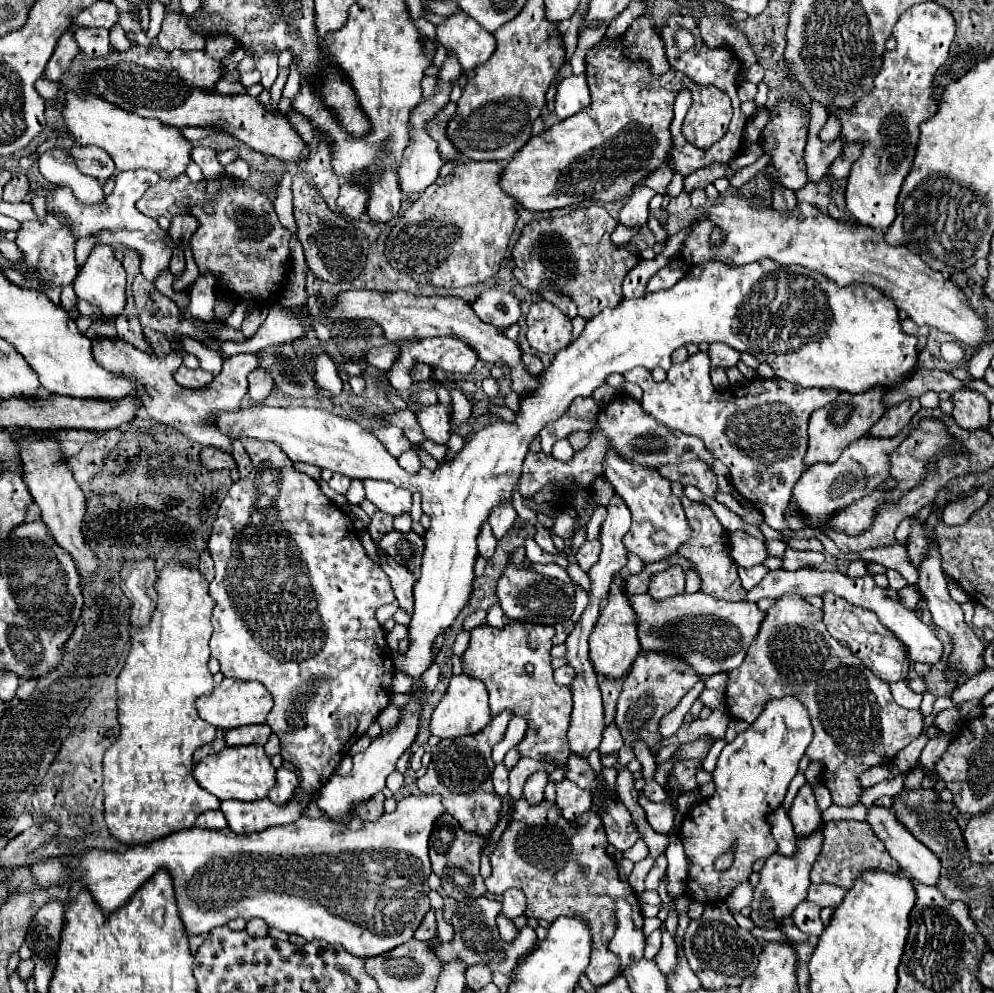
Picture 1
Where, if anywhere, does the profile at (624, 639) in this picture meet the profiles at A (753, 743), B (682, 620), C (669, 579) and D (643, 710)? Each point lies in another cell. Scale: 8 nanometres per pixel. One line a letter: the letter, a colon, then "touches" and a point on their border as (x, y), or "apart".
A: apart
B: touches (636, 621)
C: apart
D: touches (633, 662)

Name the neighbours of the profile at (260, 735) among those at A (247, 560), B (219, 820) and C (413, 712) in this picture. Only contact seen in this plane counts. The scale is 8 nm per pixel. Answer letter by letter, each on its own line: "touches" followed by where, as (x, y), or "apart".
A: touches (269, 726)
B: apart
C: apart

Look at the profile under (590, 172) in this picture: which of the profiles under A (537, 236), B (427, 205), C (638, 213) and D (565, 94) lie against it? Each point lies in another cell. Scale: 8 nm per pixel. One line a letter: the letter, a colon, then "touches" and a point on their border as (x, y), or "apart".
A: touches (596, 202)
B: touches (505, 190)
C: touches (634, 186)
D: touches (586, 106)

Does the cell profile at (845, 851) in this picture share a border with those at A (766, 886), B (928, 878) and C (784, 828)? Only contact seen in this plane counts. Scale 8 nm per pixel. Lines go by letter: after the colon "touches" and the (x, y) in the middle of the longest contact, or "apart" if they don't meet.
A: touches (817, 855)
B: touches (883, 845)
C: apart

